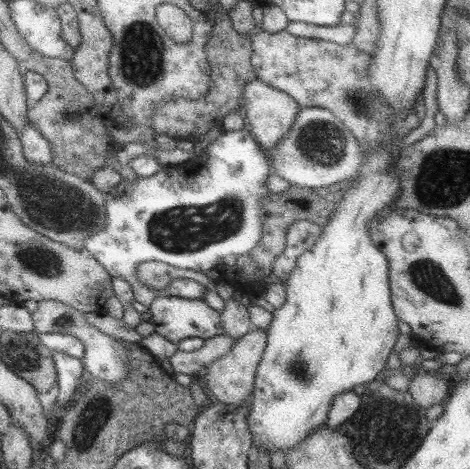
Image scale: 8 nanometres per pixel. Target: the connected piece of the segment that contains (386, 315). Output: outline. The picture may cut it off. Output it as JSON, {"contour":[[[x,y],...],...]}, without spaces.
{"contour":[[[395,137],[391,139],[385,139],[381,141],[377,147],[369,148],[363,151],[363,163],[361,168],[357,171],[357,175],[354,178],[349,179],[351,181],[351,187],[345,191],[345,195],[341,197],[341,203],[337,203],[337,207],[333,209],[333,213],[329,215],[327,223],[323,226],[321,233],[315,243],[311,246],[311,249],[306,250],[302,254],[299,254],[297,258],[294,270],[291,270],[287,281],[283,282],[286,297],[284,303],[280,308],[275,309],[272,312],[272,320],[269,327],[266,329],[267,338],[265,342],[265,348],[261,355],[261,360],[257,364],[256,374],[254,378],[254,386],[251,394],[251,404],[246,409],[247,427],[249,427],[249,433],[251,433],[251,444],[257,445],[257,447],[263,447],[267,453],[270,450],[281,450],[283,453],[289,451],[289,449],[295,447],[303,441],[303,437],[309,435],[311,431],[315,431],[315,428],[321,427],[327,420],[327,411],[331,406],[333,396],[339,395],[341,392],[351,392],[353,387],[368,383],[371,386],[377,382],[375,376],[378,372],[383,370],[383,366],[386,364],[387,357],[392,351],[393,344],[397,339],[398,329],[397,323],[400,322],[395,316],[392,310],[392,302],[390,301],[390,290],[388,285],[388,270],[387,260],[385,256],[376,248],[369,239],[369,222],[373,220],[373,216],[383,216],[387,214],[390,209],[387,206],[395,200],[397,192],[399,192],[399,181],[395,177],[391,177],[389,174],[393,174],[391,169],[393,168],[393,150],[397,148],[397,145],[401,142],[401,137]]]}

